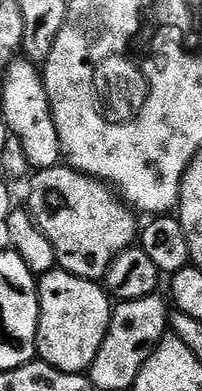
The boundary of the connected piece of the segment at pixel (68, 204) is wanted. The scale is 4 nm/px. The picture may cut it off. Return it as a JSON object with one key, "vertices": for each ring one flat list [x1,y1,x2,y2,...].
{"vertices":[[69,167,39,169,29,178,30,205,28,212,34,222,48,235,52,247,56,251,57,268,68,271,77,277,89,281,101,282,113,263,123,251,131,248,140,237,140,221,135,210,111,186,88,176,77,173]]}

